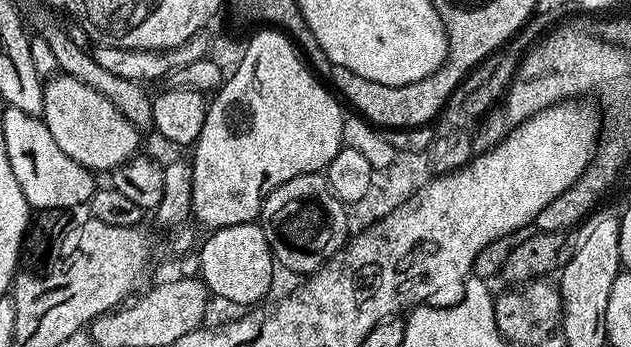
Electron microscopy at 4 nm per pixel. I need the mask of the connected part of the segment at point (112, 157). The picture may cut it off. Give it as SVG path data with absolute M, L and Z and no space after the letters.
M56 74L45 83L42 119L50 130L50 134L54 134L54 142L58 142L62 154L70 154L70 158L74 158L74 162L92 169L96 174L111 173L112 169L122 166L130 157L141 151L141 129L135 128L129 120L122 118L122 114L118 114L114 102L110 102L98 90L78 82L78 78Z

